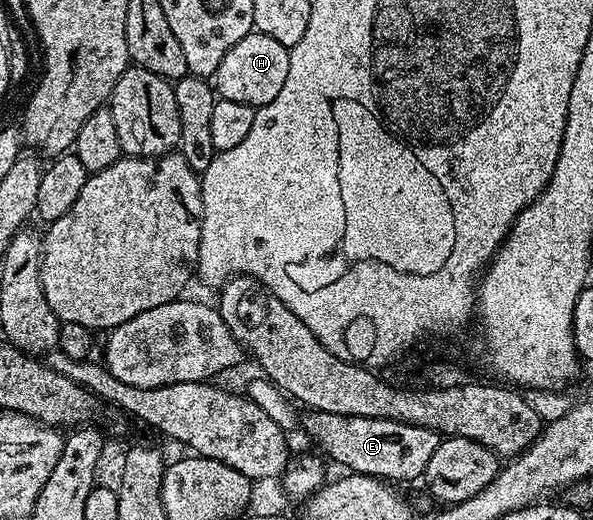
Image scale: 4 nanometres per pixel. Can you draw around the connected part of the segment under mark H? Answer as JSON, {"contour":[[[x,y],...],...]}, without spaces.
{"contour":[[[259,32],[248,33],[239,43],[223,55],[223,63],[219,63],[215,74],[215,92],[220,99],[231,99],[235,103],[247,103],[260,107],[271,103],[283,83],[287,83],[289,70],[289,49],[283,43],[275,43],[271,35]]]}

